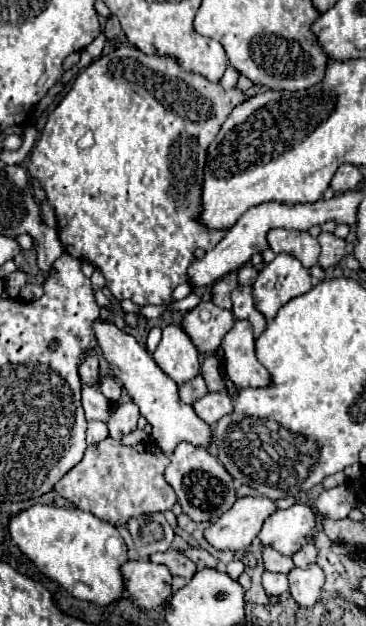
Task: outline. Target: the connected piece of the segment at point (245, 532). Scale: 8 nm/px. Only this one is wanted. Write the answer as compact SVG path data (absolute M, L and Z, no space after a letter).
M240 497L206 529L206 541L222 551L246 549L274 511L276 503L268 497Z

